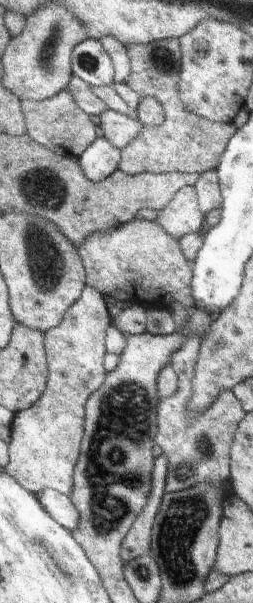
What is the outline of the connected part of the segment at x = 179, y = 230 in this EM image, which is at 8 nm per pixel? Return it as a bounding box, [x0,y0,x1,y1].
[155,186,205,240]

